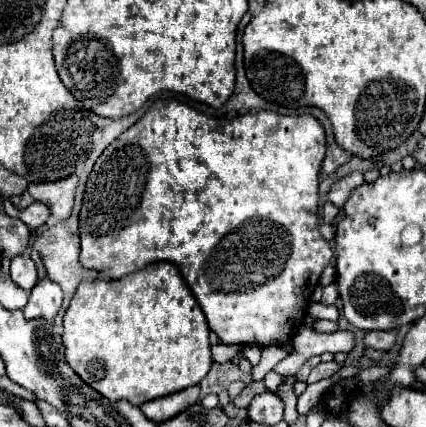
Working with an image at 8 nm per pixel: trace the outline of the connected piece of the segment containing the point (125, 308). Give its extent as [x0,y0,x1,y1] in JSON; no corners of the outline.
[63,262,211,406]

